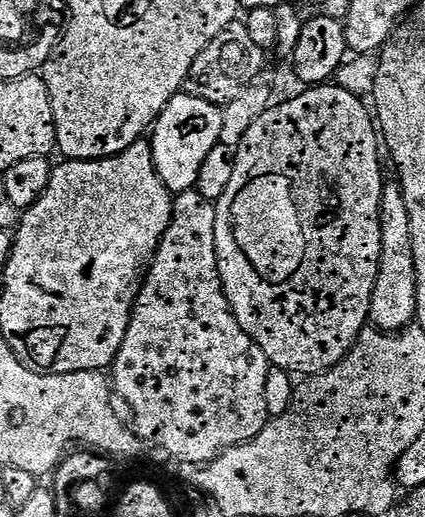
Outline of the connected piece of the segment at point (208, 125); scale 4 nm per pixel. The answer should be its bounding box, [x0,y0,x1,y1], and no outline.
[151,92,225,195]

